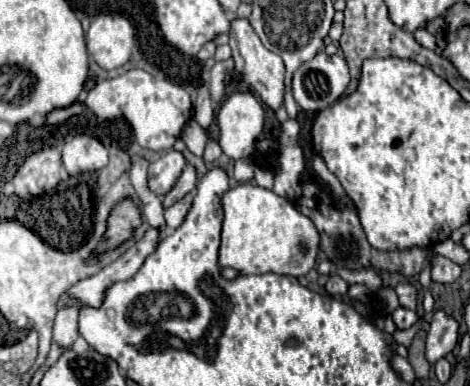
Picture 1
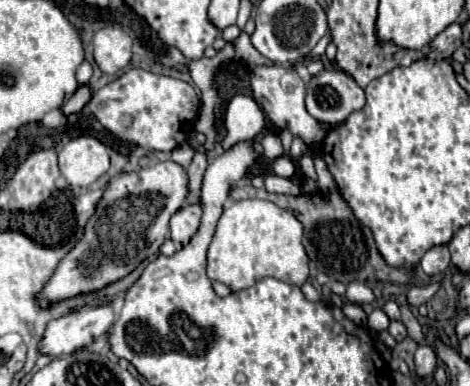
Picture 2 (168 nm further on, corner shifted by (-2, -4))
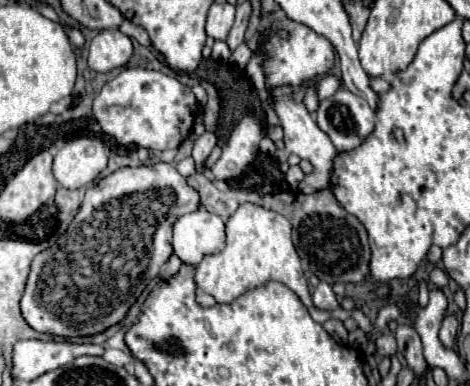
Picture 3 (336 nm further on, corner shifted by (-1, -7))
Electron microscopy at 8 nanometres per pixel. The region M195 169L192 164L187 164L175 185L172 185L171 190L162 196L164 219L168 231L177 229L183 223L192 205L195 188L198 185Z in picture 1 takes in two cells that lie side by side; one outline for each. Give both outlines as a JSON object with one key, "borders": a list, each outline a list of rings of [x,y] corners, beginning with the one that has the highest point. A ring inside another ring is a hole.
{"borders":[[[[187,164],[181,176],[172,185],[171,190],[168,190],[167,194],[162,196],[163,210],[167,210],[177,202],[180,198],[183,198],[186,193],[195,193],[195,188],[198,185],[198,179],[196,178],[196,168],[192,164]]],[[[186,193],[186,195],[175,202],[172,207],[164,210],[164,219],[168,231],[177,229],[177,227],[183,223],[192,205],[193,198],[194,193]]]]}

